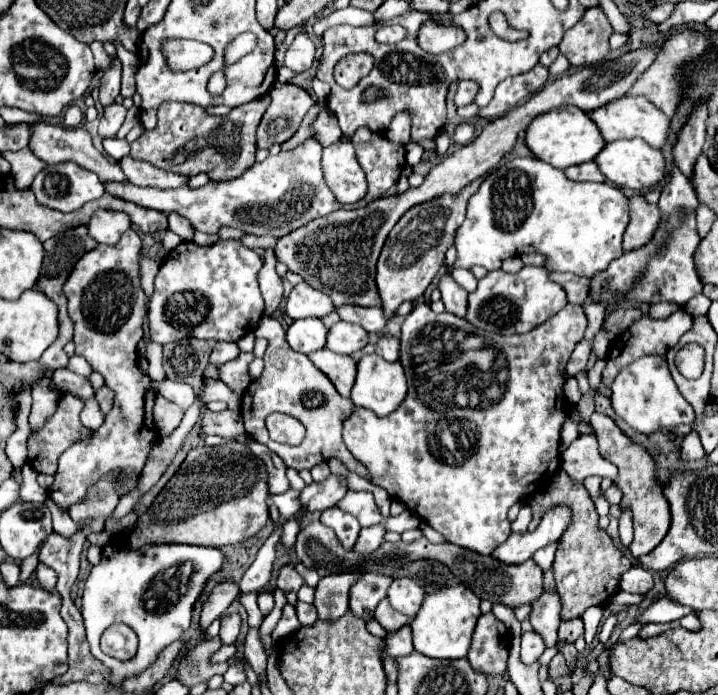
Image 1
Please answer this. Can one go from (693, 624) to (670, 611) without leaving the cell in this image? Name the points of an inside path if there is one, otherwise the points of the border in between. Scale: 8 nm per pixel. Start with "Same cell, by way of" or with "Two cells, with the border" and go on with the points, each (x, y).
Two cells, with the border (668, 625), (671, 622), (674, 622), (675, 620), (679, 620), (679, 618), (683, 618), (683, 616), (688, 616), (689, 614), (694, 613)

